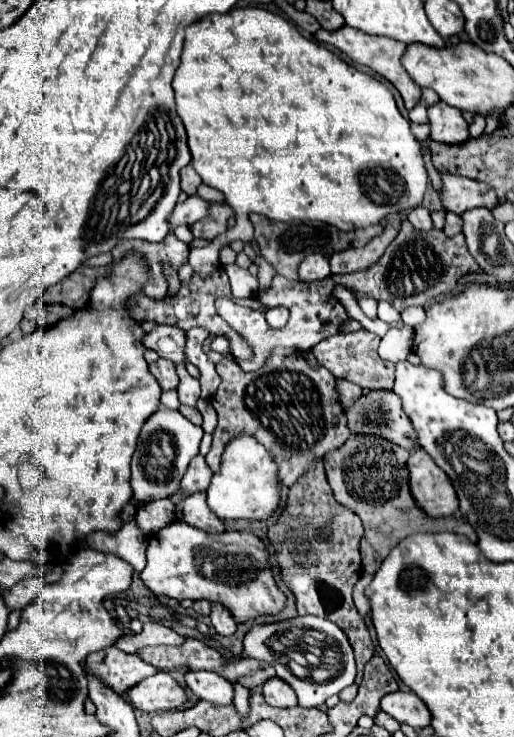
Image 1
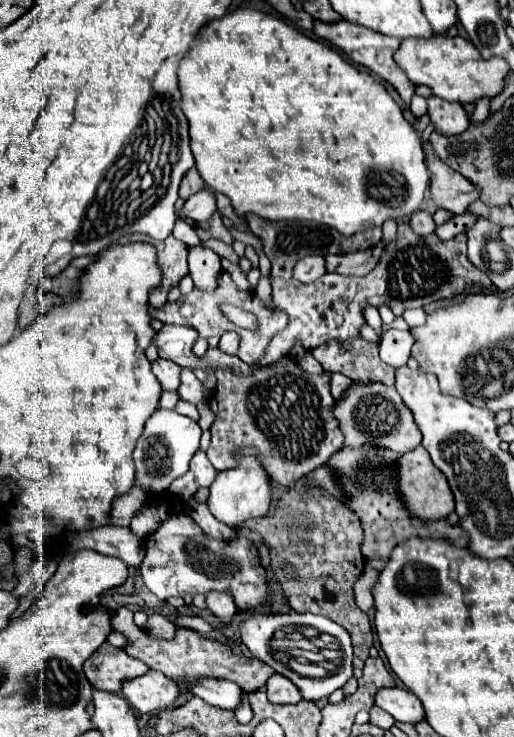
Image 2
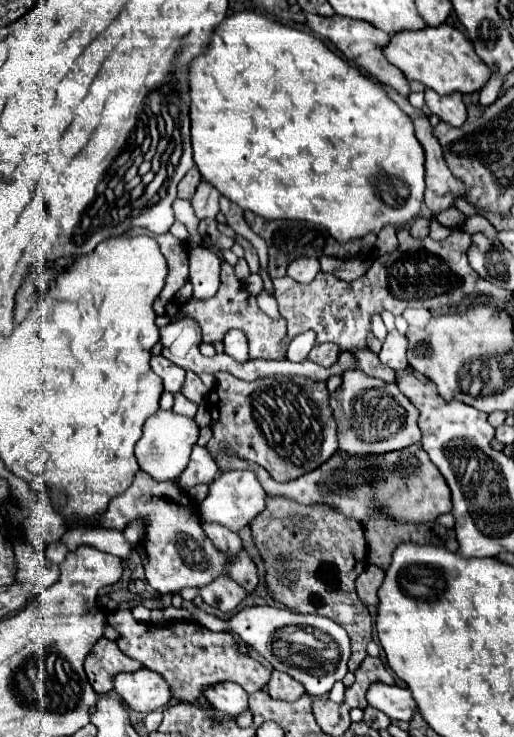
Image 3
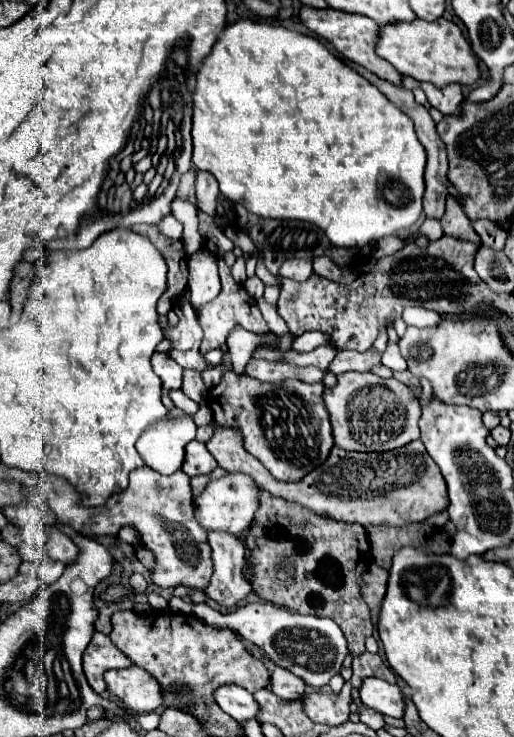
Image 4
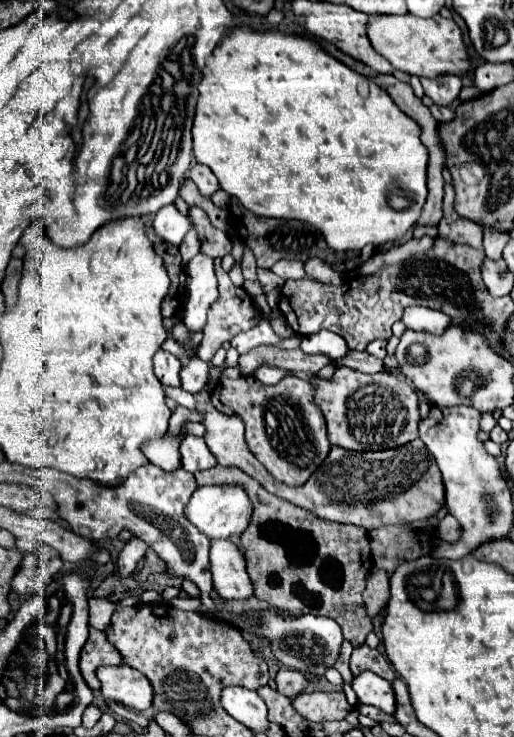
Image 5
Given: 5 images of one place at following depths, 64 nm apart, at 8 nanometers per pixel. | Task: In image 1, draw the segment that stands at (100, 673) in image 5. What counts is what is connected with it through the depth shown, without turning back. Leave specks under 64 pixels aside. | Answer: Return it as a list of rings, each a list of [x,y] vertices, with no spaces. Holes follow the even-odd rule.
[[[156,672],[154,676],[144,678],[142,682],[138,682],[138,686],[132,686],[126,694],[134,708],[148,714],[176,710],[186,700],[182,686],[168,672]]]

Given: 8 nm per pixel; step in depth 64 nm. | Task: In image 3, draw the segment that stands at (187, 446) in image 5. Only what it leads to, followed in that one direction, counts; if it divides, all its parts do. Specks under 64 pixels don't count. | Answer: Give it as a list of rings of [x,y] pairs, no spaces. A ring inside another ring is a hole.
[[[194,444],[194,450],[192,450],[192,454],[190,454],[190,462],[188,462],[186,470],[180,474],[178,484],[180,484],[184,490],[188,490],[190,486],[200,484],[200,482],[210,484],[216,476],[218,476],[218,466],[216,466],[214,458],[210,456],[208,448]]]

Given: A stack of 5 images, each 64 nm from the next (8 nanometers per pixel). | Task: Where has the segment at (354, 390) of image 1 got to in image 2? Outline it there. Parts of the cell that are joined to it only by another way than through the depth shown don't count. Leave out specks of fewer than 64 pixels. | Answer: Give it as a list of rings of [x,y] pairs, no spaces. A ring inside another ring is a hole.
[[[334,372],[334,374],[330,374],[330,386],[332,386],[332,396],[338,398],[350,386],[350,378],[346,378],[340,372]]]

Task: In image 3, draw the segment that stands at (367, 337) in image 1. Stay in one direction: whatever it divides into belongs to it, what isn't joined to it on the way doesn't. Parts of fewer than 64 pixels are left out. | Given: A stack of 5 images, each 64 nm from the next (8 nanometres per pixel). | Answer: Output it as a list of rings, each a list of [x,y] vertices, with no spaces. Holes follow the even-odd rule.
[[[322,344],[322,346],[314,346],[310,350],[308,360],[314,362],[314,364],[318,364],[318,366],[328,368],[328,366],[332,366],[336,362],[338,354],[340,354],[340,348],[338,346],[334,346],[334,344]],[[364,348],[364,350],[354,350],[354,354],[358,356],[358,368],[362,370],[362,372],[366,372],[366,374],[370,374],[370,376],[374,376],[374,378],[382,378],[382,380],[386,380],[386,382],[394,382],[394,370],[390,370],[388,366],[382,366],[382,362],[378,360],[378,356],[374,356],[368,348]]]

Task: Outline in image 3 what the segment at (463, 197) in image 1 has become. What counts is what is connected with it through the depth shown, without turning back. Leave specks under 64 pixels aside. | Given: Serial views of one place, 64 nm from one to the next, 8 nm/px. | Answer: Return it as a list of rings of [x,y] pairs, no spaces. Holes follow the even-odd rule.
[[[376,82],[376,84],[378,84],[378,86],[412,118],[412,122],[414,122],[416,138],[418,138],[418,142],[422,144],[424,152],[426,152],[426,192],[424,192],[424,204],[430,208],[430,212],[432,212],[434,216],[438,216],[440,212],[444,212],[446,208],[450,208],[450,206],[454,204],[454,196],[462,196],[462,194],[464,194],[464,186],[462,186],[462,182],[460,182],[458,178],[454,178],[452,172],[448,170],[446,160],[444,160],[444,154],[442,154],[442,146],[440,146],[440,142],[434,138],[432,124],[430,124],[428,116],[426,116],[422,110],[416,110],[416,108],[410,104],[408,96],[398,94],[394,88],[390,88],[390,86],[386,86],[386,84],[380,84],[380,82]]]

